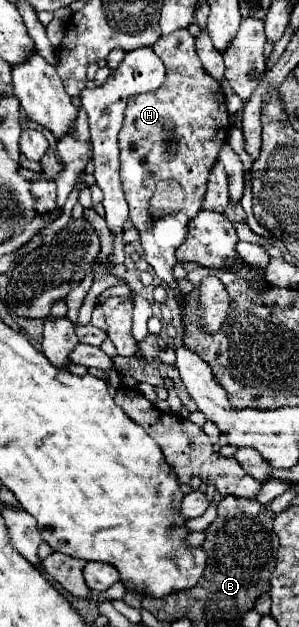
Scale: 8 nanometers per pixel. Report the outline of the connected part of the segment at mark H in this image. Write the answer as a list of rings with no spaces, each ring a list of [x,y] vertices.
[[[175,30],[173,34],[161,36],[151,48],[163,56],[167,78],[159,90],[139,94],[127,102],[117,140],[121,182],[131,222],[139,230],[143,256],[171,288],[177,304],[183,306],[185,294],[173,276],[177,264],[175,250],[185,242],[189,218],[195,218],[201,210],[207,176],[229,134],[229,112],[221,84],[205,74],[195,54],[195,38],[189,30]]]

